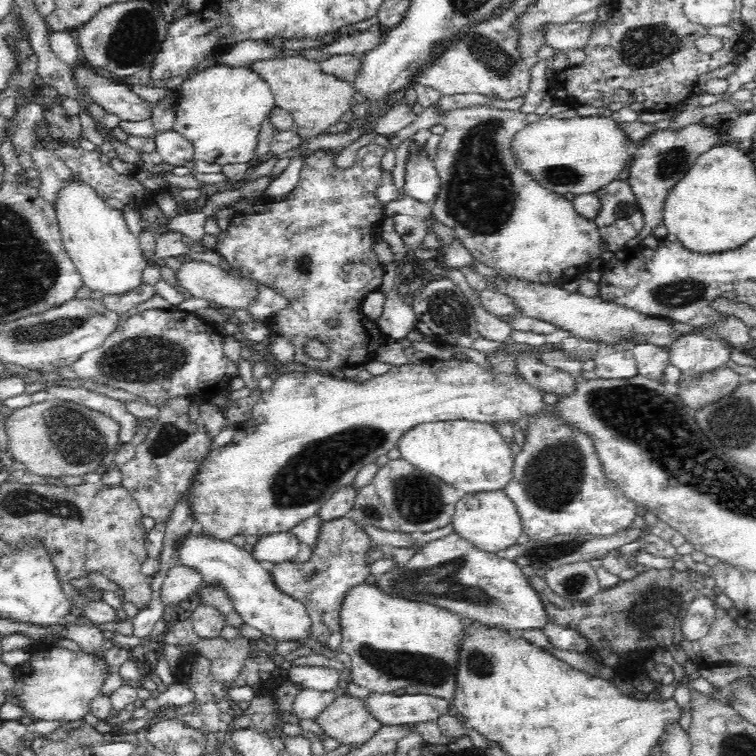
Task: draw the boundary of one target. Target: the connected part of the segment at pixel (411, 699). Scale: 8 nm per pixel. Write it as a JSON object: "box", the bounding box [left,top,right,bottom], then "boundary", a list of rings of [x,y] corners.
{"box":[359,693,450,727],"boundary":[[[370,693],[359,699],[362,708],[382,727],[435,720],[450,705],[450,701],[426,693]]]}

